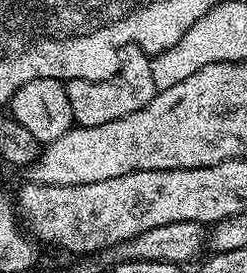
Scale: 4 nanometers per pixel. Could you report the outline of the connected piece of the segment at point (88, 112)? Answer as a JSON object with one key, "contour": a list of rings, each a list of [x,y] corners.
{"contour":[[[130,53],[118,64],[118,73],[104,81],[84,81],[83,79],[65,80],[68,93],[68,105],[72,105],[72,117],[79,127],[105,125],[108,121],[120,121],[120,117],[128,117],[128,113],[136,113],[136,109],[144,109],[148,101],[157,95],[160,88],[152,81],[151,56],[141,53]]]}

